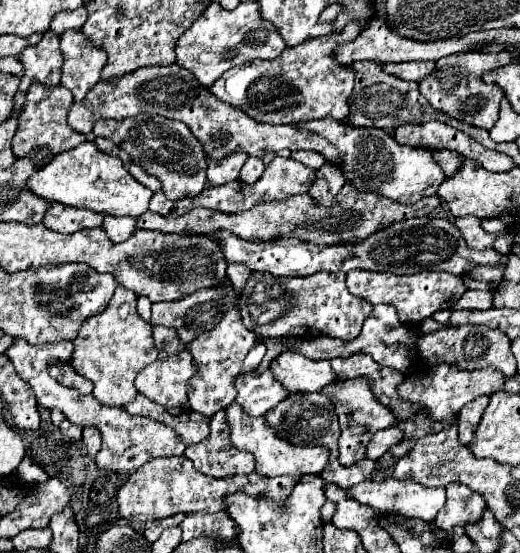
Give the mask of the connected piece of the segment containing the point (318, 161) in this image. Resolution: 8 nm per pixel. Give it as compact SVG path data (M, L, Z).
M294 151L290 157L300 161L302 165L312 167L312 169L320 169L324 165L324 157L320 153L316 153L316 151Z

